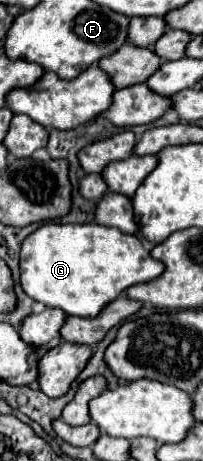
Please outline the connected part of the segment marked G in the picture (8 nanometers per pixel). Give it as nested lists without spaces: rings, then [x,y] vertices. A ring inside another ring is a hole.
[[[42,224],[36,232],[24,238],[20,250],[20,284],[22,290],[36,302],[48,308],[60,308],[70,316],[96,316],[104,304],[112,302],[120,292],[138,282],[150,282],[164,272],[164,264],[154,260],[142,242],[124,234],[118,228],[92,224]]]

